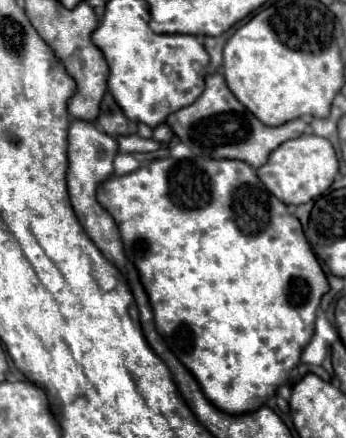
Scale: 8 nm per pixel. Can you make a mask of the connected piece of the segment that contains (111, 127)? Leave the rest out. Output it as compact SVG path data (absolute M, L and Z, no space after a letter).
M105 93L103 101L101 101L99 117L95 119L95 125L101 127L101 131L105 131L107 135L113 135L113 137L129 135L129 133L137 131L137 125L125 117L125 113L115 103L111 93Z

